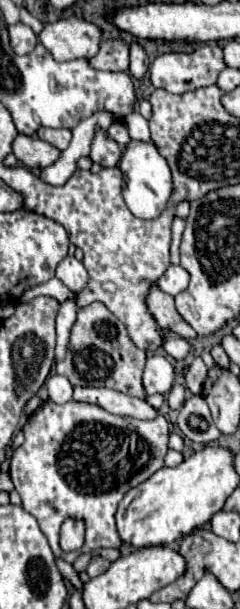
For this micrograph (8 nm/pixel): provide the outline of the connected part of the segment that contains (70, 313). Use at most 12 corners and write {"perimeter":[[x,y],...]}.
{"perimeter":[[66,299],[56,317],[56,363],[66,357],[68,335],[77,317],[75,299]]}

